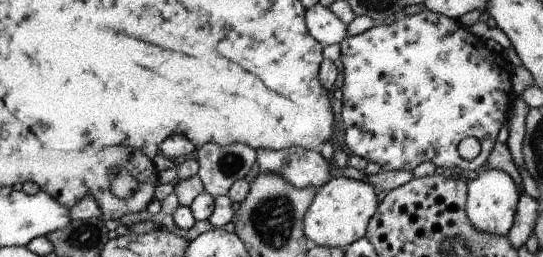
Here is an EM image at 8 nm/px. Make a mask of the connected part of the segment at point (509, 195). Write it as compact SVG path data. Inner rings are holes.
M489 169L473 180L465 179L468 186L466 213L472 226L482 230L482 233L507 235L514 223L517 212L517 203L520 199L517 182L505 171Z

